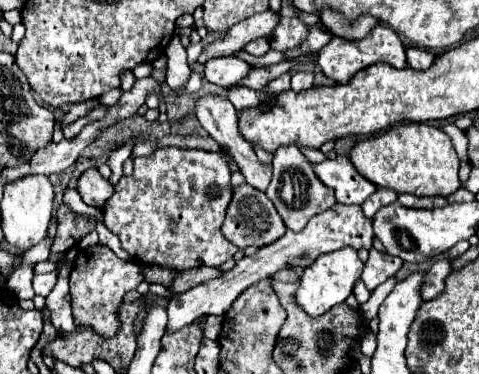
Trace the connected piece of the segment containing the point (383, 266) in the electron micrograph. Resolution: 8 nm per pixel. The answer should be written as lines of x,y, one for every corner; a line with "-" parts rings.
371,248
369,250
369,260
365,264
365,270
363,270
361,280
367,286
367,290
373,292
387,278
395,276
397,270
401,268
401,264
403,264
403,260
399,260
399,256
391,256
387,252
381,252
381,250

